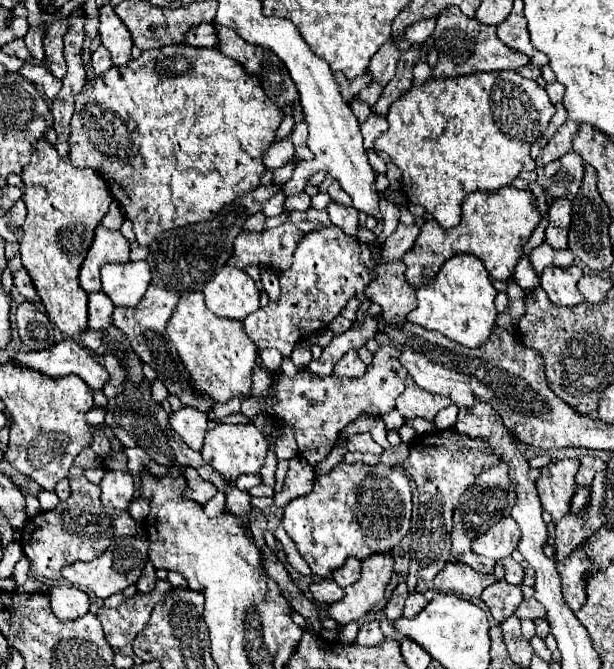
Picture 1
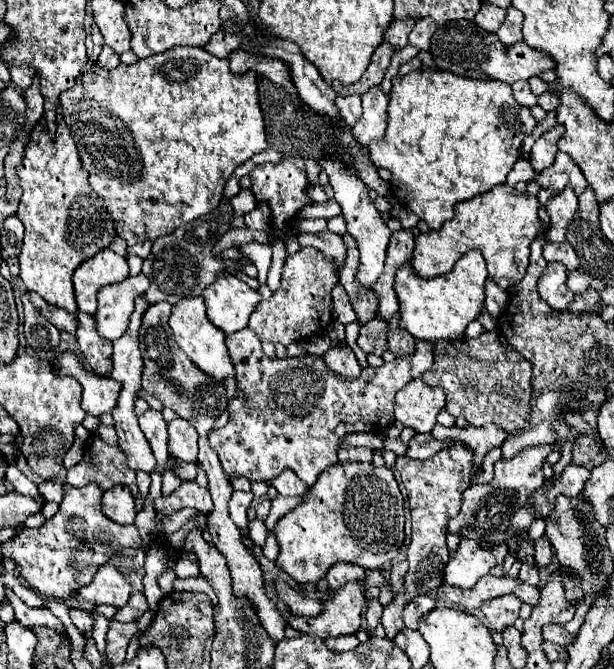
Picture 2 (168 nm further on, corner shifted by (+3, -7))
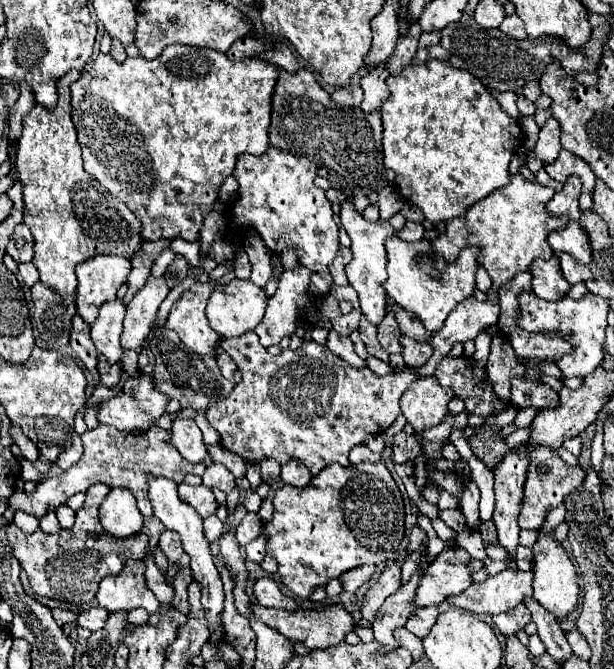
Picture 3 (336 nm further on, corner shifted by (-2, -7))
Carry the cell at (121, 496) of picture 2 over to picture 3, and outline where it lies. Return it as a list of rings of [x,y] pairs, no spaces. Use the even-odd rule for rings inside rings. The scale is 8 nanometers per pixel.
[[[125,489],[109,491],[99,507],[99,521],[103,525],[103,531],[117,539],[137,535],[143,527],[143,515],[137,509],[135,497]]]

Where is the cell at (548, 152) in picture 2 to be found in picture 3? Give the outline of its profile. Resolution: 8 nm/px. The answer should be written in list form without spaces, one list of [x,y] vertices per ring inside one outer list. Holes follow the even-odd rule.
[[[551,117],[541,127],[539,141],[537,141],[537,145],[535,145],[535,149],[531,153],[547,165],[547,163],[553,163],[553,159],[557,159],[559,151],[561,151],[561,143],[559,143],[559,121]]]

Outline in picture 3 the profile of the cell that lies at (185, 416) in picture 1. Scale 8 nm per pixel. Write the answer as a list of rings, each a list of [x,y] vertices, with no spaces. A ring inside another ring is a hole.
[[[175,419],[173,421],[171,443],[189,463],[201,463],[207,455],[205,443],[201,437],[201,429],[195,425],[193,419]]]

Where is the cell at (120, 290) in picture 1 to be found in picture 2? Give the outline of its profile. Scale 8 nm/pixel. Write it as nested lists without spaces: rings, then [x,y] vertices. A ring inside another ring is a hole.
[[[140,273],[120,283],[106,285],[98,291],[96,327],[104,339],[114,341],[126,331],[130,315],[134,311],[134,301],[144,295],[148,285],[148,279]]]

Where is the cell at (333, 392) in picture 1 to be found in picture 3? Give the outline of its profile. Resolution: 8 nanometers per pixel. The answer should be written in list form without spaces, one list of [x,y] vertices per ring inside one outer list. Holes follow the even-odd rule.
[[[475,297],[465,299],[449,313],[443,329],[433,335],[433,357],[425,367],[405,367],[385,377],[371,373],[367,367],[351,367],[315,341],[305,341],[297,351],[285,349],[281,355],[273,357],[259,343],[255,331],[233,339],[221,339],[221,347],[231,355],[243,379],[225,399],[207,407],[207,421],[219,431],[221,445],[249,463],[259,463],[267,457],[279,463],[301,459],[313,475],[329,463],[345,467],[349,465],[349,451],[355,445],[365,443],[371,435],[387,431],[397,419],[401,413],[399,397],[409,387],[409,381],[433,375],[453,343],[473,341],[479,331],[497,323],[497,315],[499,307],[495,303]]]

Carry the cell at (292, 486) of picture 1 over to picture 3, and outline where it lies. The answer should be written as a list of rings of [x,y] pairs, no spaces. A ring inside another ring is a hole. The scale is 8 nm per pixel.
[[[289,459],[287,463],[281,465],[281,479],[287,485],[293,487],[305,487],[311,481],[311,473],[309,469],[305,469],[305,465],[299,459]]]

